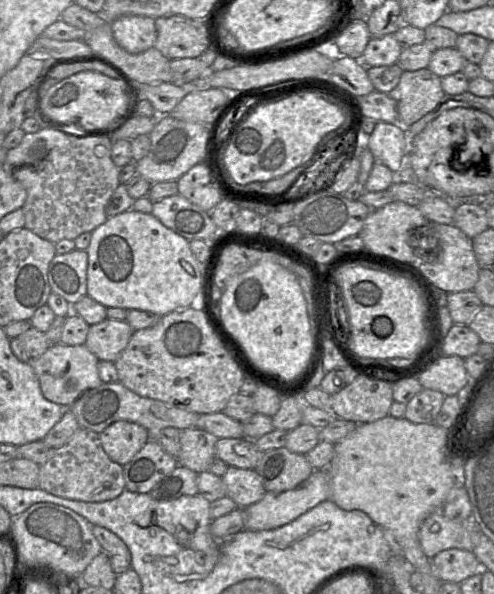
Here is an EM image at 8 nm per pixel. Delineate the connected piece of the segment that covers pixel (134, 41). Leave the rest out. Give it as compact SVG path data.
M122 16L111 25L114 39L129 53L141 53L155 45L157 32L152 17Z

